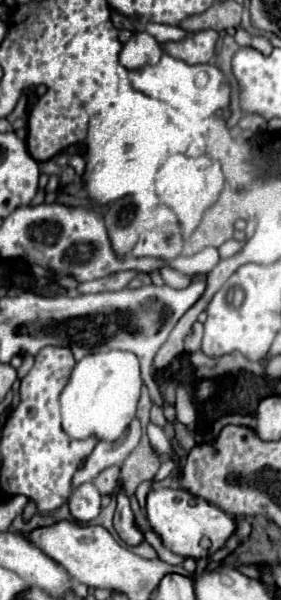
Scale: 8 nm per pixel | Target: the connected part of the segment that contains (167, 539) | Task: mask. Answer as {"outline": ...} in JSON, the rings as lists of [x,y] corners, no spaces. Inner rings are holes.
{"outline":[[[186,489],[150,491],[146,497],[146,519],[152,527],[152,531],[156,535],[160,535],[164,547],[168,547],[176,555],[192,557],[192,559],[200,559],[200,557],[206,557],[206,555],[212,555],[214,551],[218,551],[228,541],[228,537],[234,533],[234,527],[236,527],[234,519],[230,519],[224,511],[206,503],[200,497],[194,497]],[[202,537],[208,537],[212,543],[208,551],[204,551],[200,547]]]}

